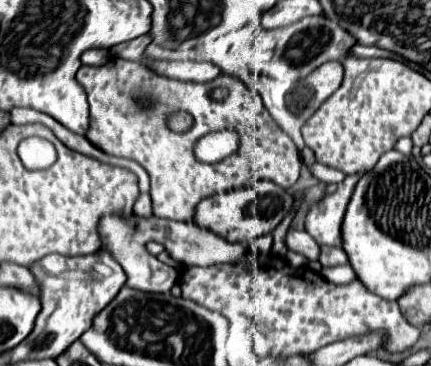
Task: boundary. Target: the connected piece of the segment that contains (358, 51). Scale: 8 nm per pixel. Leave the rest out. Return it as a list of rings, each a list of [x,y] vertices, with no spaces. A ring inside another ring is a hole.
[[[355,43],[351,47],[351,53],[355,57],[391,57],[389,51],[383,51],[383,49],[377,49],[377,47],[363,47],[359,43]]]

